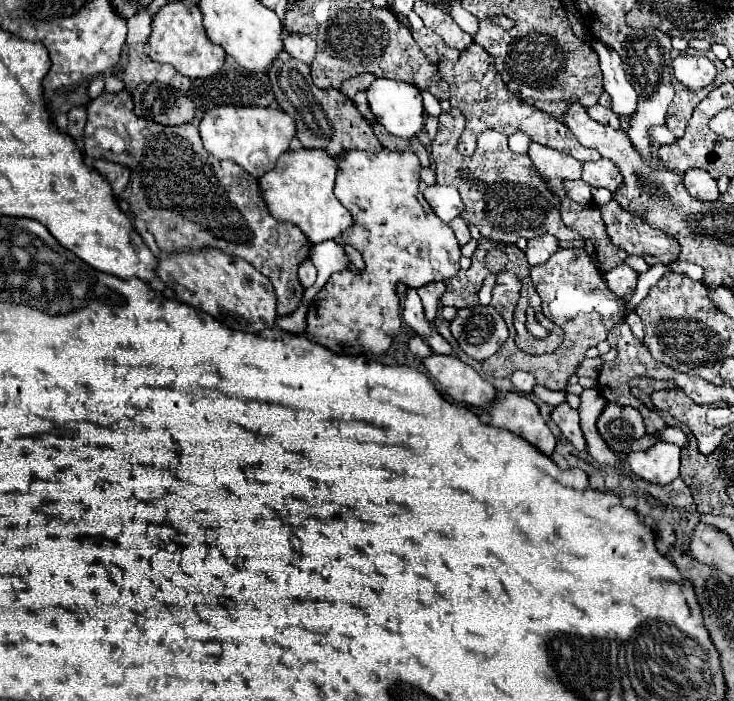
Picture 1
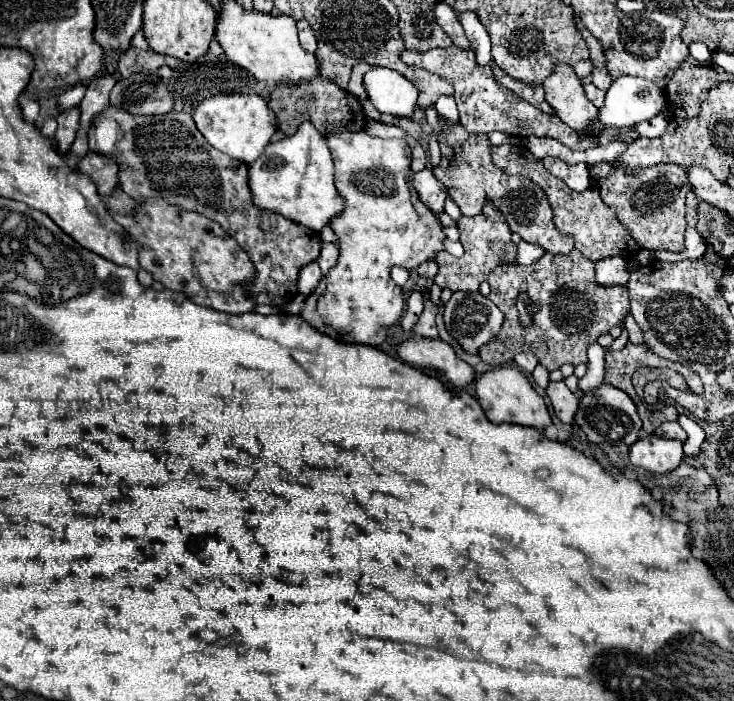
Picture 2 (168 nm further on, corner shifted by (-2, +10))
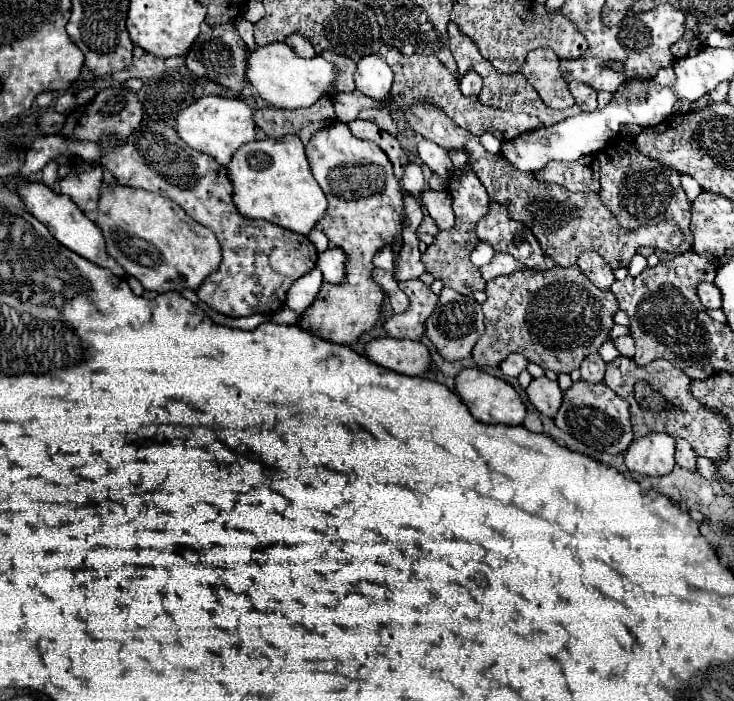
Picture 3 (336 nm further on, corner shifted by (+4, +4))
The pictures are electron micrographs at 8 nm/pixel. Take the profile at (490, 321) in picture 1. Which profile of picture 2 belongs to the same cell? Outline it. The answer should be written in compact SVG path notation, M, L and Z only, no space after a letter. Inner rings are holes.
M458 290L458 292L452 294L452 298L444 306L446 330L462 346L462 350L466 354L476 354L482 344L490 342L498 334L498 328L502 326L502 322L504 322L504 316L498 310L498 306L490 298L482 296L480 292L472 294L472 292L460 292Z

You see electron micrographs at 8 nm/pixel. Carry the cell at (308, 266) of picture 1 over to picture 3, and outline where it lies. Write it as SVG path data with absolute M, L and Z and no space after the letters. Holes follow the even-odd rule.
M318 268L310 270L308 274L304 274L302 278L298 278L298 280L290 286L286 304L288 304L294 312L302 314L302 312L314 302L316 294L318 294L318 290L320 290L320 284L322 284L322 274L320 274L320 270L318 270Z

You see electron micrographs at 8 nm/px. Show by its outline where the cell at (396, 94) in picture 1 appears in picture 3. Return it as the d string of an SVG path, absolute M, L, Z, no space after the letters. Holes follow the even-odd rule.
M380 56L362 58L354 74L356 90L360 90L364 96L378 102L378 106L384 112L394 112L392 78L394 78L394 72Z

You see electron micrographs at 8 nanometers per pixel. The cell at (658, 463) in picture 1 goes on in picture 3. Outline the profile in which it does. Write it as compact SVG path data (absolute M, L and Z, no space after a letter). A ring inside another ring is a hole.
M648 434L632 442L624 454L626 468L642 476L664 476L674 468L674 438L668 434Z

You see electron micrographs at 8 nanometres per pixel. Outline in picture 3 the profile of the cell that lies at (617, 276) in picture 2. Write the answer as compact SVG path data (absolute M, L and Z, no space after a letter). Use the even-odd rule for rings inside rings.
M588 250L578 258L578 266L580 270L590 278L590 282L594 286L598 286L600 290L610 290L610 286L616 282L612 268L604 262L604 258L600 258L600 254Z

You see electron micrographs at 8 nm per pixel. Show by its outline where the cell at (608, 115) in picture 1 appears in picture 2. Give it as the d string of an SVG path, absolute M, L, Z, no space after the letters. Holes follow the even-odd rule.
M584 82L582 86L584 86L584 90L586 90L586 96L590 98L590 102L592 102L596 108L600 108L600 106L604 104L604 90L596 88L592 82Z

